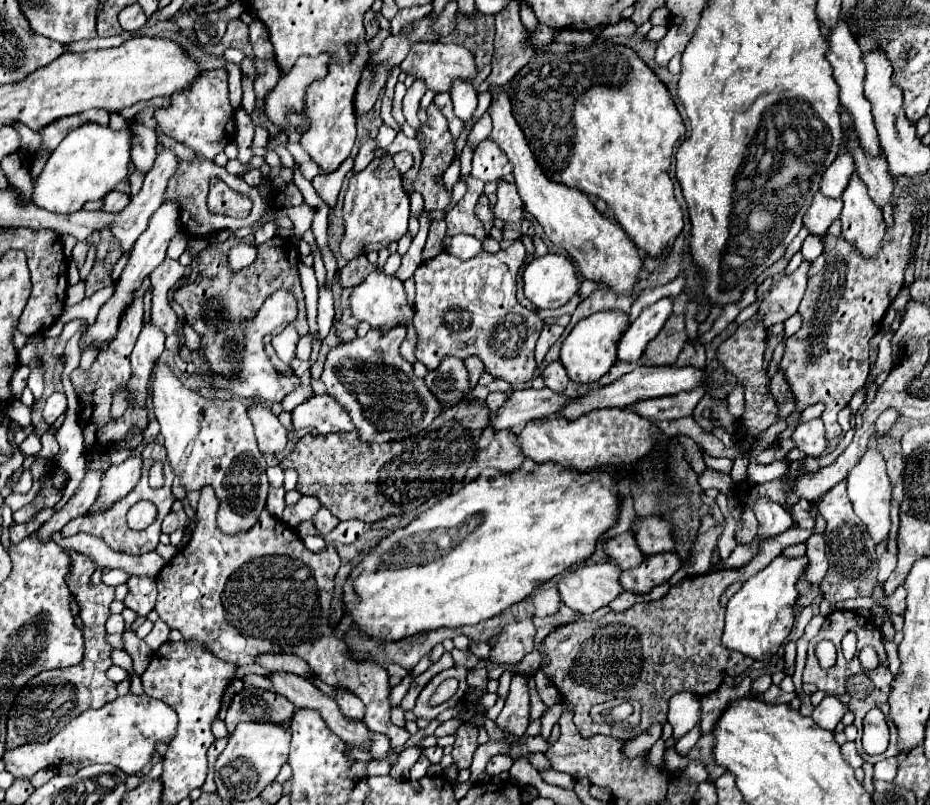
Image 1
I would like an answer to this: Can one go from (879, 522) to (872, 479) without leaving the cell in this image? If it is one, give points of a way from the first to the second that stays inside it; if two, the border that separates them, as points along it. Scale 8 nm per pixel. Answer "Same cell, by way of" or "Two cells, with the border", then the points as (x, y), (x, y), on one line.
Same cell, by way of (874, 501)

